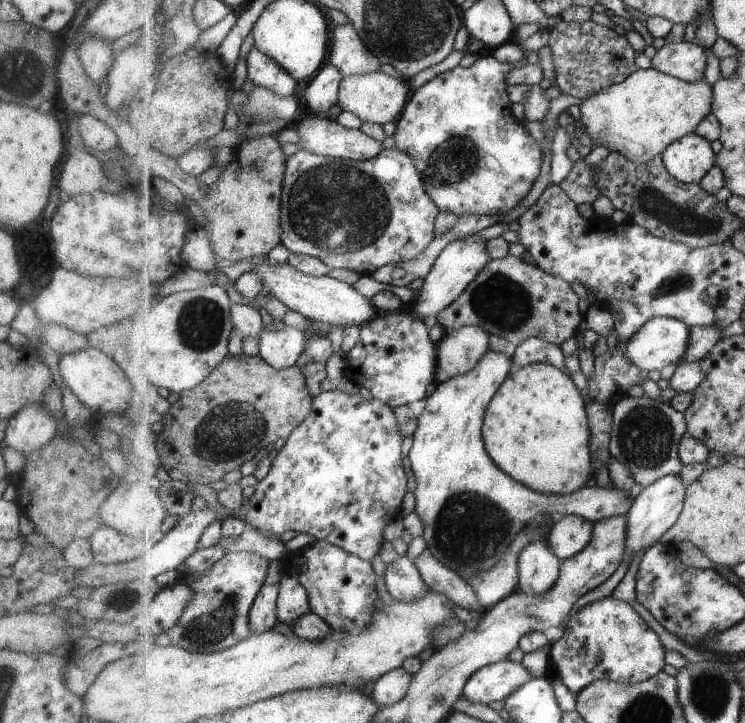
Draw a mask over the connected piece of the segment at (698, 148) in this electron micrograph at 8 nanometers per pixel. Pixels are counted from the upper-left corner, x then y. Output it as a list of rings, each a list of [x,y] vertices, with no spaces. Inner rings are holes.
[[[697,133],[676,140],[663,155],[668,171],[682,183],[700,183],[716,166],[711,142]]]

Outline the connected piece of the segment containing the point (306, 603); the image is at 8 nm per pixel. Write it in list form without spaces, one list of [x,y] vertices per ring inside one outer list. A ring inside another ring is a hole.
[[[287,574],[280,580],[278,620],[293,626],[297,619],[311,612],[308,589],[297,577]]]

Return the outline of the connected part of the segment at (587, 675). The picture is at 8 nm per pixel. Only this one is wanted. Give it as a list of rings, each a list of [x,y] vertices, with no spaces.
[[[611,596],[603,597],[581,607],[567,623],[565,634],[552,644],[551,660],[556,665],[561,682],[565,683],[571,692],[578,695],[585,687],[599,679],[609,679],[620,683],[638,683],[654,677],[665,668],[665,646],[659,634],[647,624],[643,616],[639,617],[627,602]]]

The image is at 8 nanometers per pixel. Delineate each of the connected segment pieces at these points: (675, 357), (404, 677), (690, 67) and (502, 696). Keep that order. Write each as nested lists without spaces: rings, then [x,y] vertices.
[[[655,317],[645,323],[626,344],[626,355],[642,370],[663,370],[667,364],[678,365],[687,350],[692,331],[686,322],[671,317]]]
[[[405,667],[393,669],[376,681],[371,696],[381,707],[397,704],[407,696],[412,680],[412,674]]]
[[[667,40],[651,59],[652,66],[665,74],[694,83],[705,78],[707,54],[701,46],[682,40]]]
[[[500,660],[480,668],[469,679],[463,694],[473,702],[487,705],[495,700],[504,701],[512,692],[533,679],[537,678],[522,661]]]

